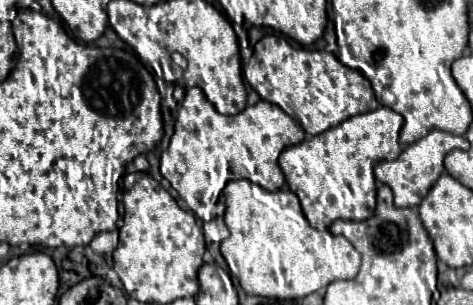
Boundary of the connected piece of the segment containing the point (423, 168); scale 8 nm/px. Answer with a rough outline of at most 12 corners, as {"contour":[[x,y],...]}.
{"contour":[[430,131],[374,175],[416,207],[444,173],[452,135]]}

